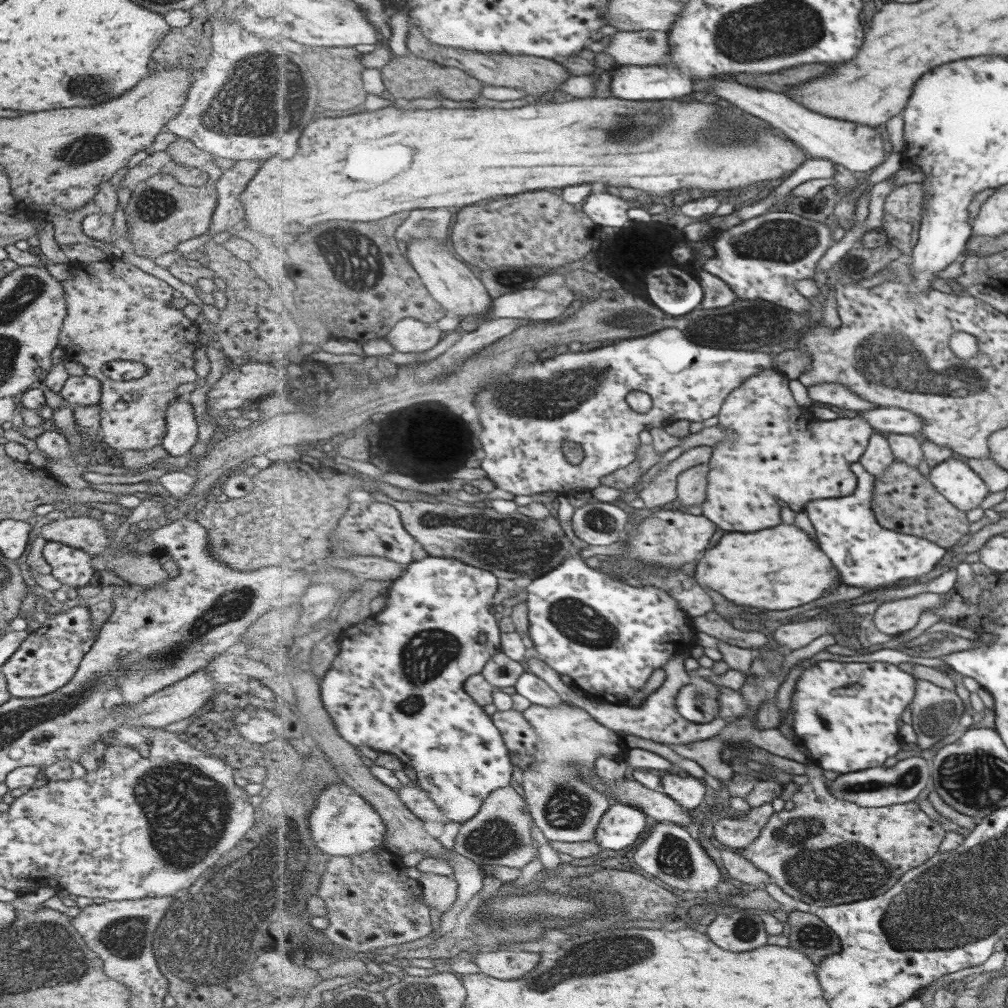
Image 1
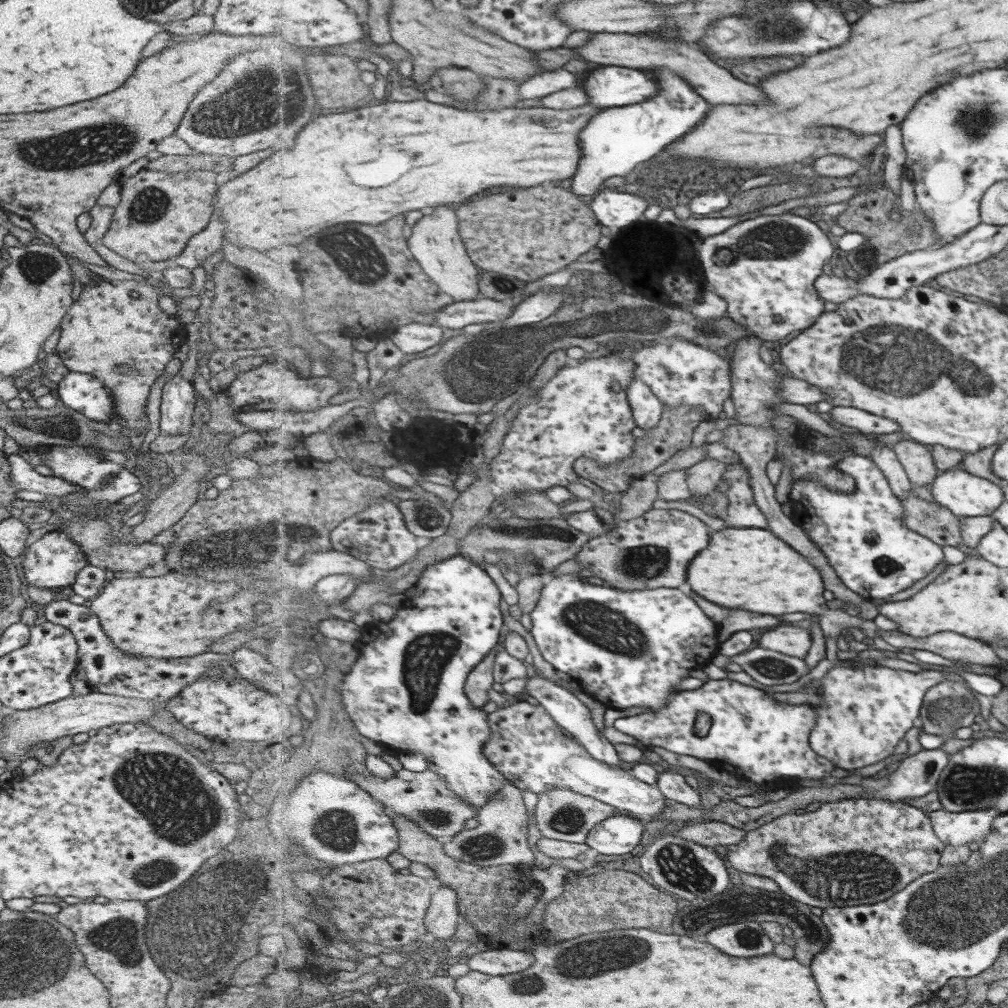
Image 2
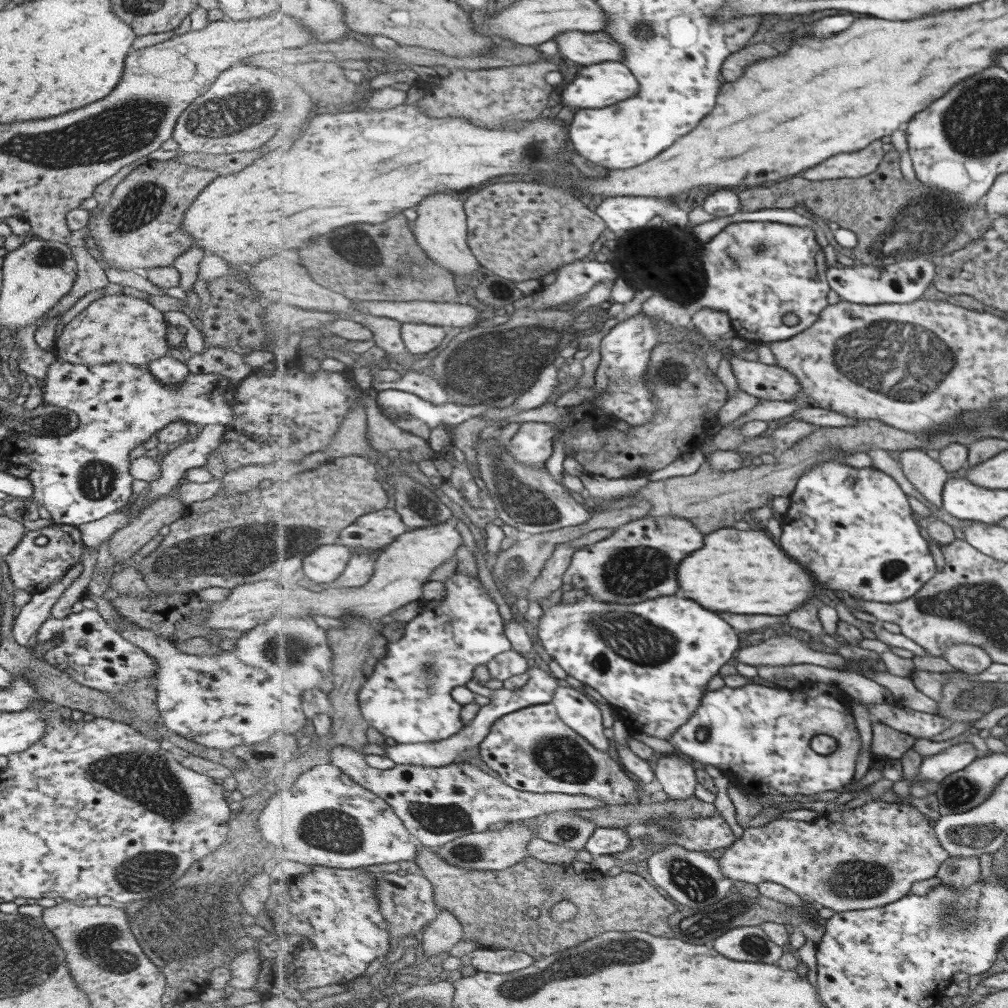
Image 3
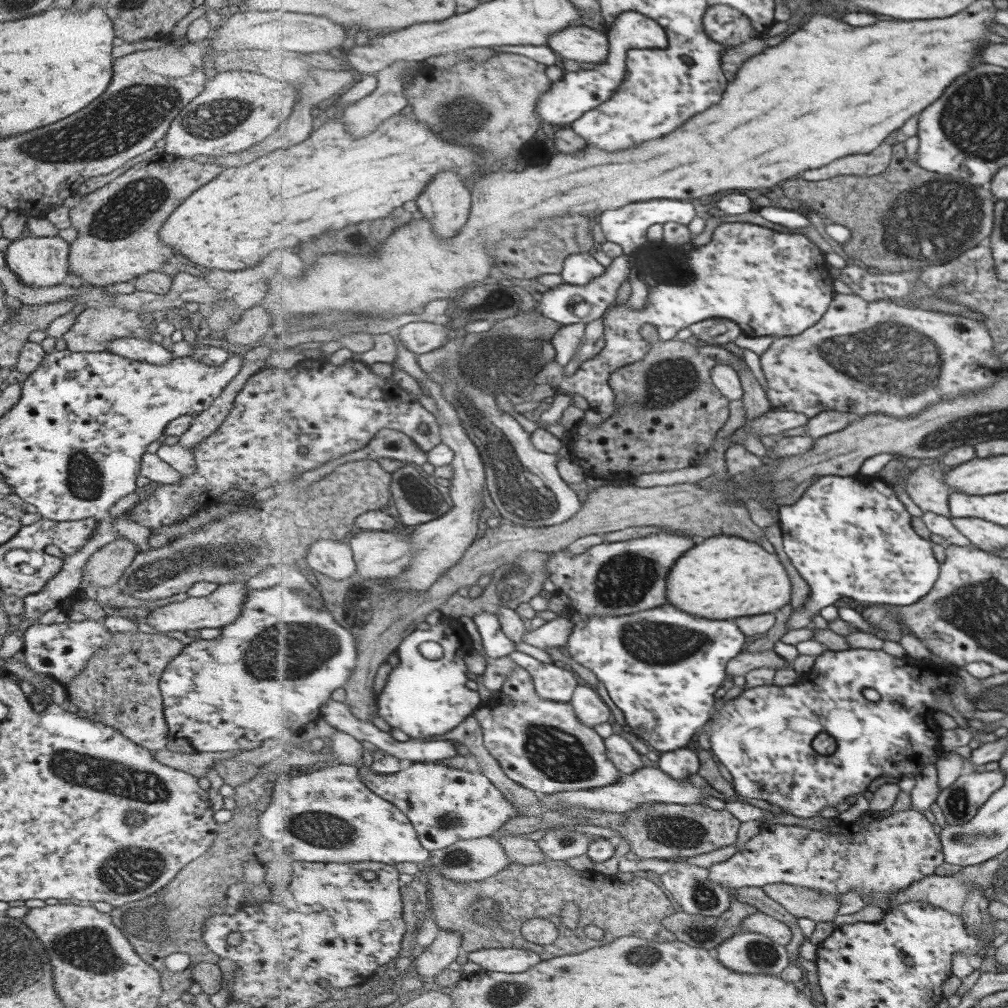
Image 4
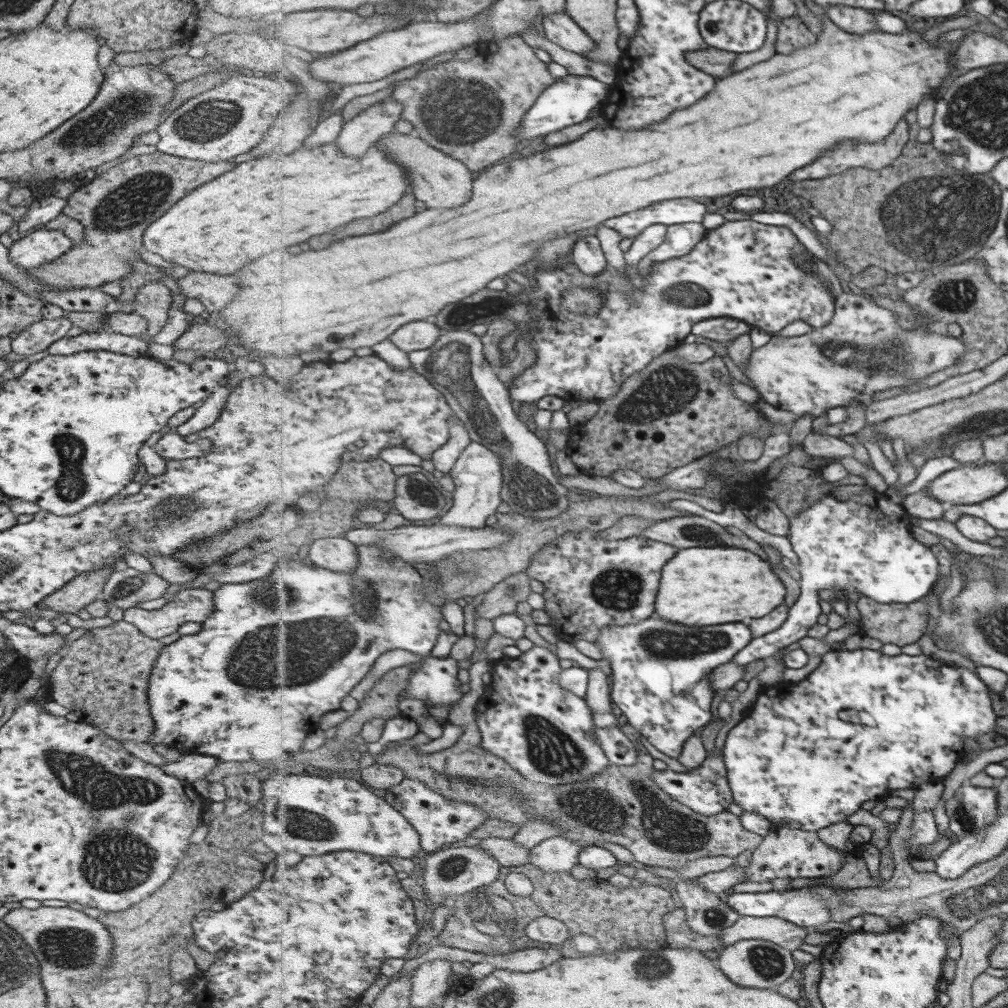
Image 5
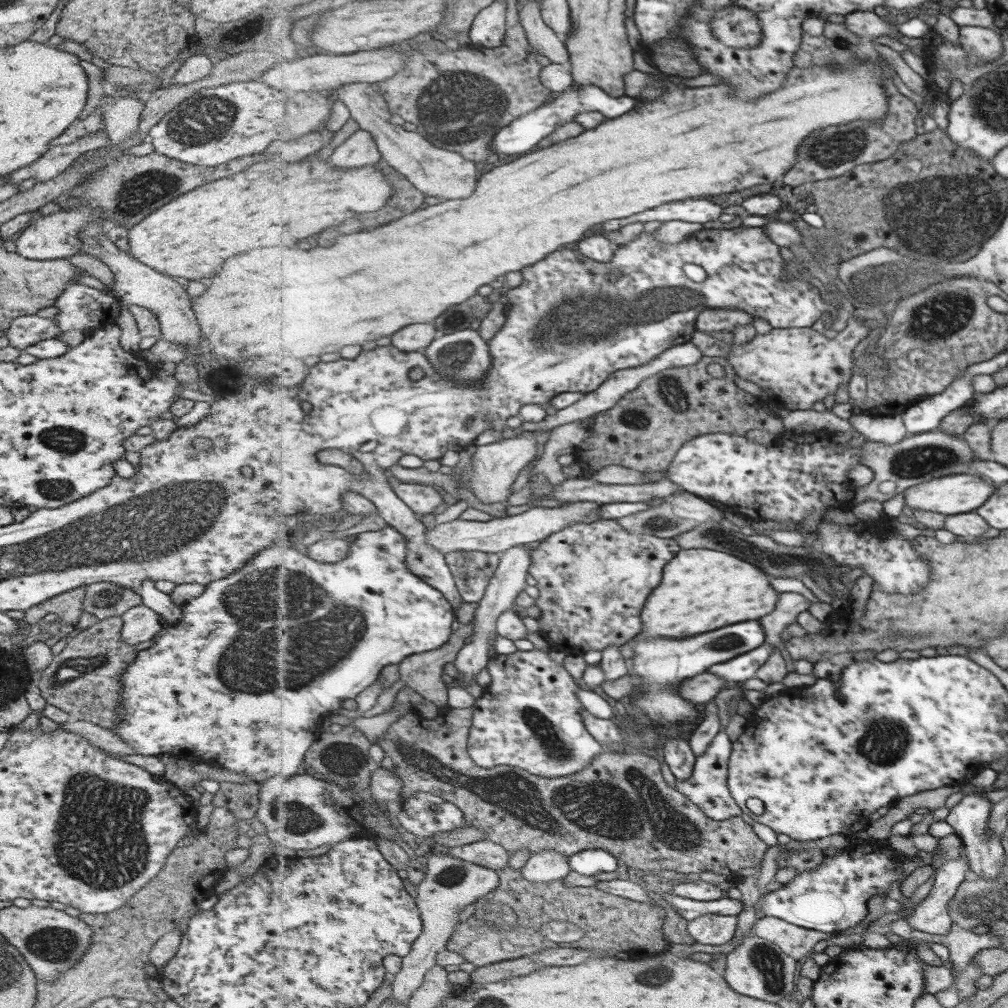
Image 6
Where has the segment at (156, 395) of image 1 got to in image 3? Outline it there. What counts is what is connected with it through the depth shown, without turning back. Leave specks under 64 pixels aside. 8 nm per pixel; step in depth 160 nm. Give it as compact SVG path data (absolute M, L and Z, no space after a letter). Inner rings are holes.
M123 294L104 296L91 302L87 308L65 324L62 334L55 341L55 356L60 362L72 364L94 366L106 363L128 363L147 369L150 362L169 355L169 346L166 341L168 325L164 321L164 313L145 300Z

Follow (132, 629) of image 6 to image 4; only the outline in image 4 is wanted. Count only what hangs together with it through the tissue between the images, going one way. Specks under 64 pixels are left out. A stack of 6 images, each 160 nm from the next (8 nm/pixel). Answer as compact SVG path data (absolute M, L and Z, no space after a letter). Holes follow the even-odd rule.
M230 582L218 585L216 590L207 596L187 597L185 600L169 603L152 610L144 618L152 628L160 632L186 632L187 630L199 630L201 628L220 628L233 623L241 615L241 608L247 597L249 586L243 582Z

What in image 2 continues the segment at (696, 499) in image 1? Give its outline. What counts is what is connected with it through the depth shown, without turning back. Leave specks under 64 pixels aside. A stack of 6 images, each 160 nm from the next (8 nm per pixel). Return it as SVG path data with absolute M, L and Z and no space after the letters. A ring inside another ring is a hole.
M704 459L700 464L688 469L689 485L693 494L701 497L713 496L718 484L725 478L729 463L720 459Z

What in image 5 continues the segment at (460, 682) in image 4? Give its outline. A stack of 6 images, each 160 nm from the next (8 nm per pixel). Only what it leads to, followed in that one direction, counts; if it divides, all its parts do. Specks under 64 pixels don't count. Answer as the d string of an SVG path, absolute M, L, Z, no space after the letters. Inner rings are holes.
M363 546L359 547L360 568L349 573L338 572L318 566L308 559L296 562L296 559L289 559L287 562L282 559L276 569L272 570L270 576L258 580L253 580L238 584L222 584L219 588L213 591L213 609L209 617L201 622L201 631L195 634L182 635L175 642L164 645L157 661L154 663L152 672L149 676L148 683L148 700L150 702L150 714L154 719L154 734L150 738L149 746L162 746L166 748L176 748L176 750L184 750L188 754L202 754L214 756L220 762L240 762L247 763L256 761L263 773L272 771L288 771L290 766L293 766L295 761L302 756L304 747L302 744L296 744L296 740L304 742L310 736L310 722L312 724L321 725L321 719L330 712L342 709L342 702L346 696L350 696L350 692L370 674L370 670L374 668L374 664L390 650L403 648L410 652L426 656L424 661L420 661L422 667L417 669L411 685L406 688L399 697L400 715L410 720L418 720L420 716L432 715L431 706L446 706L450 708L450 712L456 708L458 702L462 702L464 693L460 683L460 664L455 658L447 657L427 657L438 644L440 634L442 634L442 620L445 619L443 607L438 602L432 602L427 595L427 587L424 584L424 575L414 566L407 563L404 559L387 559L378 546ZM363 580L366 588L374 588L376 590L376 614L364 618L358 614L356 610L356 600L358 600L358 584L352 584L352 581L358 582ZM266 722L272 724L272 734L266 732Z

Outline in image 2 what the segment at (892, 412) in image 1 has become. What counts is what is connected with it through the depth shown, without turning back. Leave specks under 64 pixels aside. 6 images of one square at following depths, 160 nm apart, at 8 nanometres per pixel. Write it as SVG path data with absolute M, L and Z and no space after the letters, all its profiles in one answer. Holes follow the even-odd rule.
M837 406L830 413L834 421L853 427L862 433L892 434L903 430L897 420L884 418L861 408Z

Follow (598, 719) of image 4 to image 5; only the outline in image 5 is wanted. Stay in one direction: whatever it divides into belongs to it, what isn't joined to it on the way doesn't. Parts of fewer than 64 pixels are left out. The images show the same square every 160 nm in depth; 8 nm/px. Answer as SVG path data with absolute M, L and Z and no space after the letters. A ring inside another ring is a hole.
M595 668L591 670L590 686L588 688L586 702L589 703L594 714L614 713L614 708L612 708L614 678L613 682L610 682L610 677L613 678L613 673L608 674L604 668Z

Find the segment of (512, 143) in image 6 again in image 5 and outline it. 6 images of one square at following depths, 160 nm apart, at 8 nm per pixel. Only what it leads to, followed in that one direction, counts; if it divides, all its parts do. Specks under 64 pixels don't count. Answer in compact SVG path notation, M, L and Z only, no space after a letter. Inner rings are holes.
M570 74L566 78L560 79L548 90L545 90L537 99L535 106L525 114L524 122L517 130L519 136L523 138L522 142L528 146L528 142L531 142L534 138L546 137L553 132L586 122L591 118L594 109L607 103L613 87L609 83L602 82L599 78L594 78L593 75L578 76Z

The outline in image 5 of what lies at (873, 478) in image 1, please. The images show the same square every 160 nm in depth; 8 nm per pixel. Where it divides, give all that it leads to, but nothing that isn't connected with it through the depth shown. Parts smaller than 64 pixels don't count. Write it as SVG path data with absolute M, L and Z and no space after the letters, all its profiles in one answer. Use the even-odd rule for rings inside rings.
M873 490L848 500L841 500L839 496L834 495L834 492L830 492L830 495L826 495L822 501L818 502L818 505L814 505L809 511L801 512L792 518L791 534L788 538L800 558L802 595L796 602L796 606L792 608L789 621L780 630L766 634L764 638L756 638L733 661L740 666L748 666L762 658L769 661L783 648L808 637L812 627L820 622L820 616L824 613L824 610L820 609L820 602L822 602L820 592L822 590L833 590L838 596L846 593L856 598L872 597L884 604L912 604L929 596L934 590L938 578L941 578L942 564L933 547L922 544L912 533L913 523L910 515L904 505L894 504L894 502L890 502L886 494L880 494Z

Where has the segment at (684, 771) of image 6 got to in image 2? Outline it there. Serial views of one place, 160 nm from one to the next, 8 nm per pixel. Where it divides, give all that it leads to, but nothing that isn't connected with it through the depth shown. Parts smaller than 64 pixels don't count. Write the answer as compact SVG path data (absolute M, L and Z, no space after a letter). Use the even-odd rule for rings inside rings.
M571 573L568 575L560 575L560 577L551 577L551 580L548 581L548 583L545 585L542 595L542 600L540 601L540 604L536 607L536 610L533 610L533 612L531 613L533 619L532 633L538 644L538 647L540 648L543 656L545 657L545 660L550 662L557 670L561 670L572 676L574 680L576 680L580 684L580 686L583 688L586 694L590 694L594 699L602 703L606 708L610 708L610 709L616 708L618 710L626 710L627 708L641 707L641 708L651 709L651 712L652 711L656 712L656 711L660 711L661 709L666 709L666 707L670 705L670 701L672 701L673 696L678 695L678 693L681 692L678 686L680 686L680 684L682 684L682 682L684 682L686 678L690 678L690 676L692 676L692 670L700 669L702 666L708 666L708 664L710 664L712 660L714 660L714 656L716 656L716 654L720 652L720 648L718 648L718 646L720 646L720 640L718 640L718 636L720 636L720 624L716 624L716 622L714 622L714 620L712 620L712 618L710 618L710 616L708 616L708 614L706 614L706 612L704 612L704 610L700 608L700 604L698 604L698 602L696 602L696 600L694 600L692 596L688 596L688 594L684 594L682 590L674 590L674 588L656 588L654 590L622 590L621 587L612 587L609 584L592 585L591 583L588 583L586 579L587 579L586 577L578 576L577 573ZM696 634L698 634L698 650L702 648L702 654L698 652L698 658L700 658L700 660L692 660L692 658L690 658L690 652L686 650L686 648L690 648L690 646L694 646L694 638L696 638Z

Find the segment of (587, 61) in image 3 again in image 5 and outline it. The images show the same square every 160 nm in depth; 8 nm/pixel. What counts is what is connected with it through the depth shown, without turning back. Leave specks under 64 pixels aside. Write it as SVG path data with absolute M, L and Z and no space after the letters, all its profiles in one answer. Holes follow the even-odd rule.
M568 12L551 15L543 22L544 30L550 40L584 56L597 49L596 41L576 23Z

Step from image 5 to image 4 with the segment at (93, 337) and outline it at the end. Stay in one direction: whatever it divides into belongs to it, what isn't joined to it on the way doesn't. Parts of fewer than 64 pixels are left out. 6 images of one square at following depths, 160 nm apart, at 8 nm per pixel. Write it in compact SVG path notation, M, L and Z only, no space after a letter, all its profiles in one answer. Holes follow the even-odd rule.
M117 338L114 342L110 342L108 349L111 354L150 364L163 365L175 359L172 352L168 352L166 348L150 339Z

